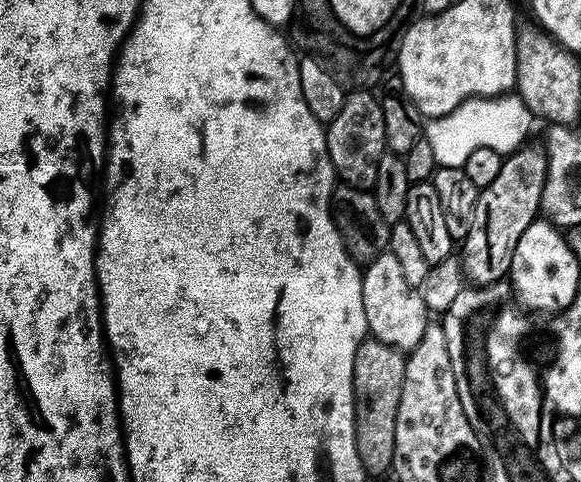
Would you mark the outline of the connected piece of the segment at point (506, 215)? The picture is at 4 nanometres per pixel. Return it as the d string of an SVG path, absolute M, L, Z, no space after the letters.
M522 144L514 153L505 155L496 180L479 189L472 229L460 243L462 270L475 286L500 282L509 275L512 256L520 236L524 236L524 228L539 217L548 160L541 145L530 145Z

